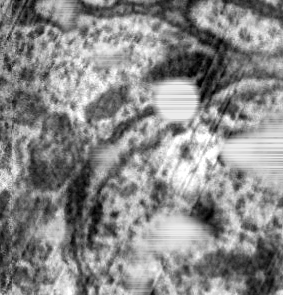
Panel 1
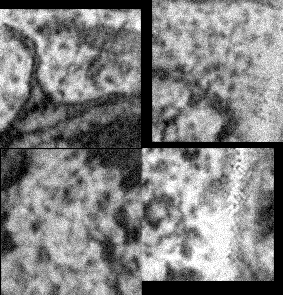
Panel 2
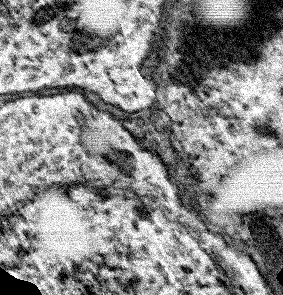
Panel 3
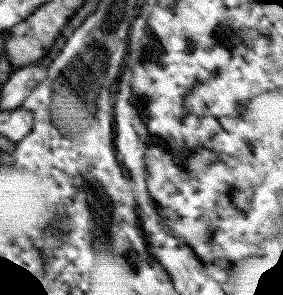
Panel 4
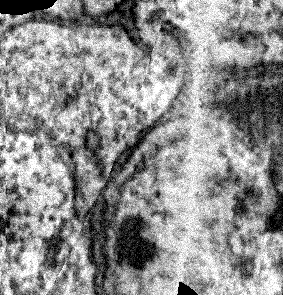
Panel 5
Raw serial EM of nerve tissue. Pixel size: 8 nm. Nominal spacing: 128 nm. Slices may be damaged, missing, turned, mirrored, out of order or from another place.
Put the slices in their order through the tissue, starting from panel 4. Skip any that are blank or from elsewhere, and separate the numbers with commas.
4, 1, 5, 2, 3

